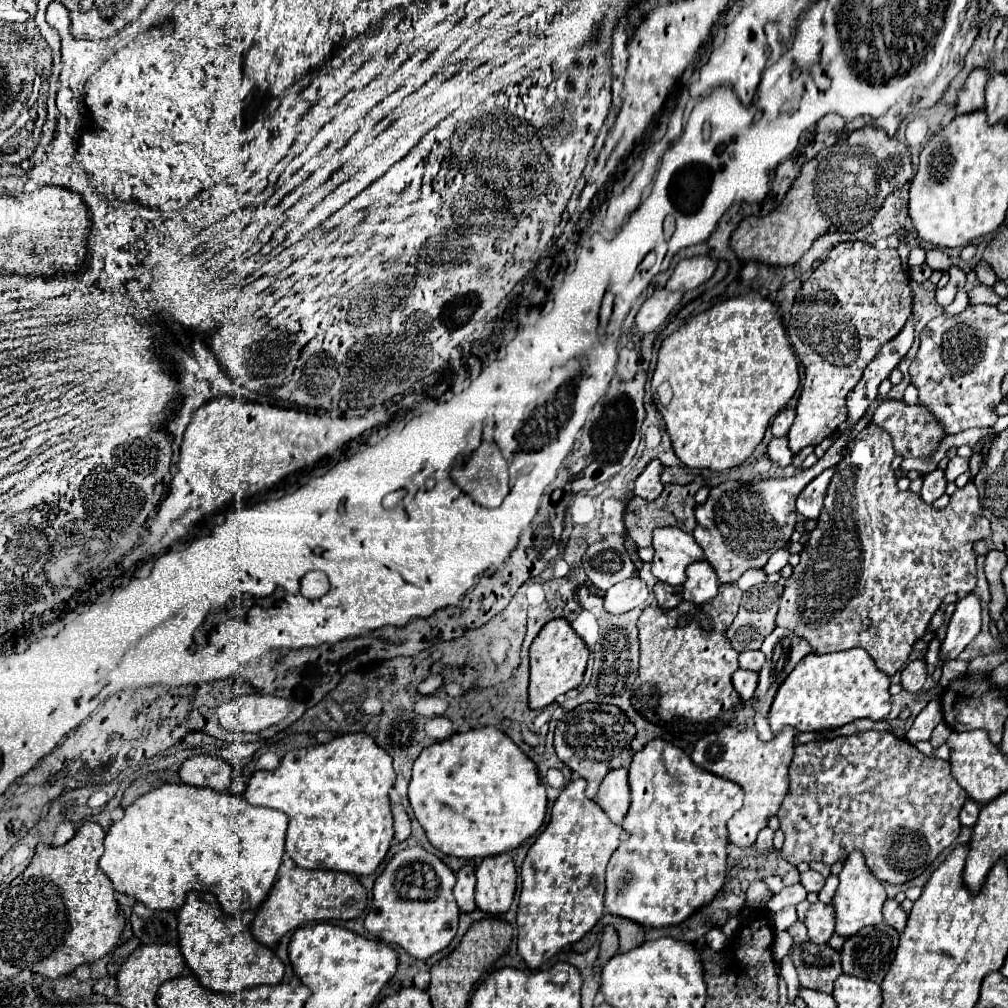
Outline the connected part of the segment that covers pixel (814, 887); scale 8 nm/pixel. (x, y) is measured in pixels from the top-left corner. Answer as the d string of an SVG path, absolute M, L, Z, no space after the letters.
M807 870L801 872L801 884L805 886L807 892L819 892L825 886L825 876L815 870Z

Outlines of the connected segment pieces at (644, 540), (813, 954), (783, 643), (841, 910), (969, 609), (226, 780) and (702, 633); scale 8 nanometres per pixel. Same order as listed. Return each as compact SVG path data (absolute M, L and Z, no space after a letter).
M697 476L691 484L671 484L671 486L665 486L663 494L653 500L653 502L647 502L639 496L633 496L625 508L625 530L627 530L627 536L637 544L637 548L647 548L651 544L651 532L653 528L659 528L659 526L677 526L681 528L683 532L693 532L695 530L695 494L697 490L703 486L703 478Z
M793 944L789 950L789 958L795 964L799 974L799 984L817 992L833 992L835 978L841 970L841 956L829 944Z
M775 628L763 642L765 666L759 674L759 686L753 696L753 708L761 714L769 712L777 688L795 668L795 664L811 652L811 644L787 628Z
M855 850L847 856L847 860L843 862L839 880L841 880L839 888L833 896L833 906L835 906L835 916L837 916L835 932L841 936L851 936L851 934L857 934L859 928L863 928L863 926L879 924L883 920L881 910L887 900L887 894L885 894L883 882L879 878L875 878L875 874L871 874L871 870L867 868L863 852Z
M969 592L965 598L957 600L957 608L949 620L947 638L941 644L939 660L957 658L959 652L979 634L981 630L981 596Z
M199 754L193 758L187 758L179 768L179 778L185 784L201 786L201 788L213 788L217 792L223 792L231 784L231 766L221 760L207 754Z
M721 584L719 594L705 604L681 602L681 606L673 610L661 610L659 606L649 606L639 616L639 642L641 642L641 660L639 660L639 676L633 686L633 706L651 722L669 730L675 738L685 742L697 742L709 732L721 730L723 726L745 726L743 700L735 694L731 676L737 670L737 652L731 648L725 638L725 630L731 626L733 618L739 610L741 590L735 584Z

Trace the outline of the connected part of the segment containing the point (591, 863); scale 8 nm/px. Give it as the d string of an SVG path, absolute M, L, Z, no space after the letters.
M577 778L569 782L553 804L551 820L547 828L537 836L529 848L521 870L521 898L517 910L517 946L521 958L531 970L541 968L551 956L555 956L565 944L581 940L603 916L605 894L605 868L617 846L627 840L627 832L613 824L597 802L585 796L587 780Z

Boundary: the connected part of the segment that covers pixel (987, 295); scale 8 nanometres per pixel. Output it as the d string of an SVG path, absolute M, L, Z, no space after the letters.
M977 286L973 290L969 290L969 300L971 304L999 304L1003 298L999 294L995 294L995 290L991 290L989 286Z

